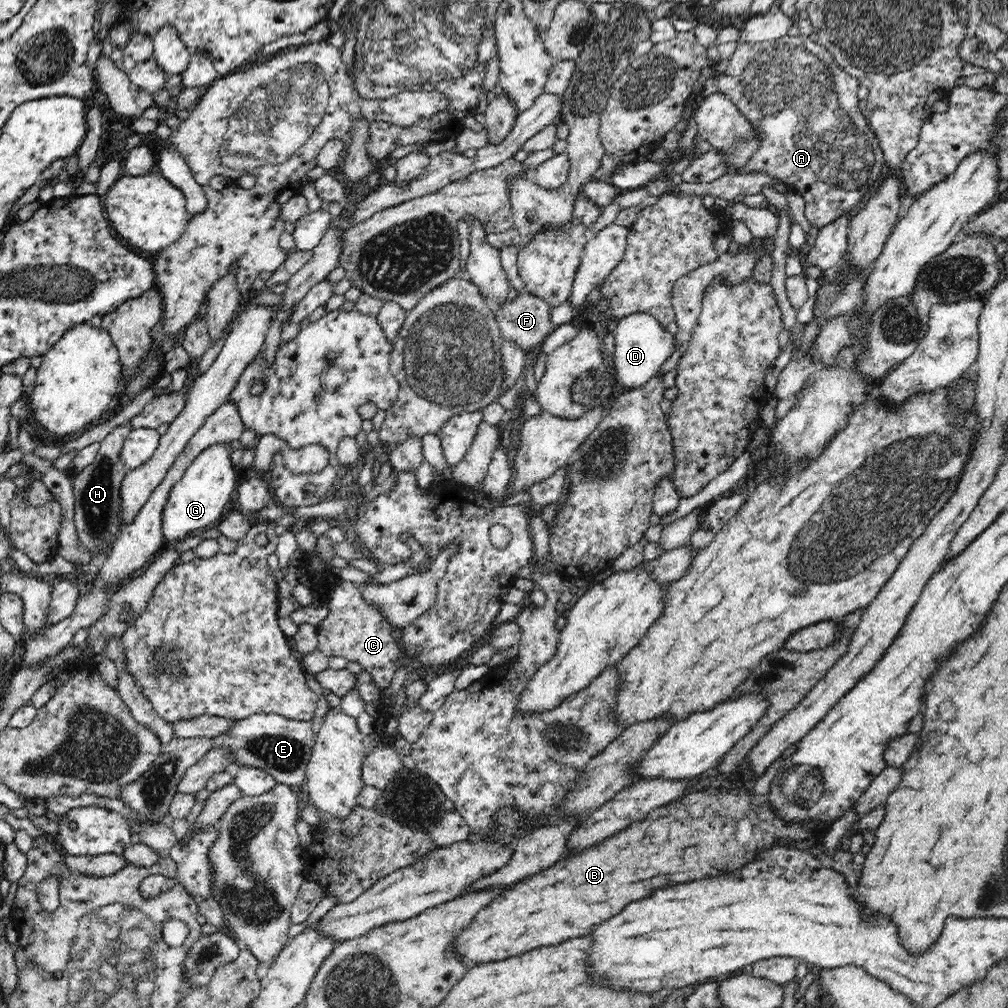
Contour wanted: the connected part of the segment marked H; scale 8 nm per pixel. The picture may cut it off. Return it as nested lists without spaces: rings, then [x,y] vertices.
[[[129,422],[112,428],[100,442],[94,462],[73,477],[76,529],[82,547],[88,550],[86,555],[92,557],[107,557],[123,529],[120,521],[120,508],[122,508],[120,485],[127,470],[120,458],[120,451],[130,431]]]

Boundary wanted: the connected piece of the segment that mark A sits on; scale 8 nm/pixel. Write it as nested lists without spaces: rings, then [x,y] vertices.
[[[787,35],[774,41],[740,43],[729,57],[726,72],[717,79],[719,92],[740,109],[760,134],[760,148],[741,168],[742,174],[765,172],[787,184],[788,190],[803,196],[805,216],[818,228],[834,222],[858,206],[864,196],[870,196],[870,187],[877,178],[882,178],[885,159],[875,131],[858,110],[858,86],[861,85],[813,37]]]

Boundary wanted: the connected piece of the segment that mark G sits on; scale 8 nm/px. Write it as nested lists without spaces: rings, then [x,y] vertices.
[[[239,440],[211,444],[186,467],[182,478],[172,487],[163,511],[161,530],[166,541],[180,542],[218,523],[232,492],[236,490],[236,472],[230,454],[240,445]]]

